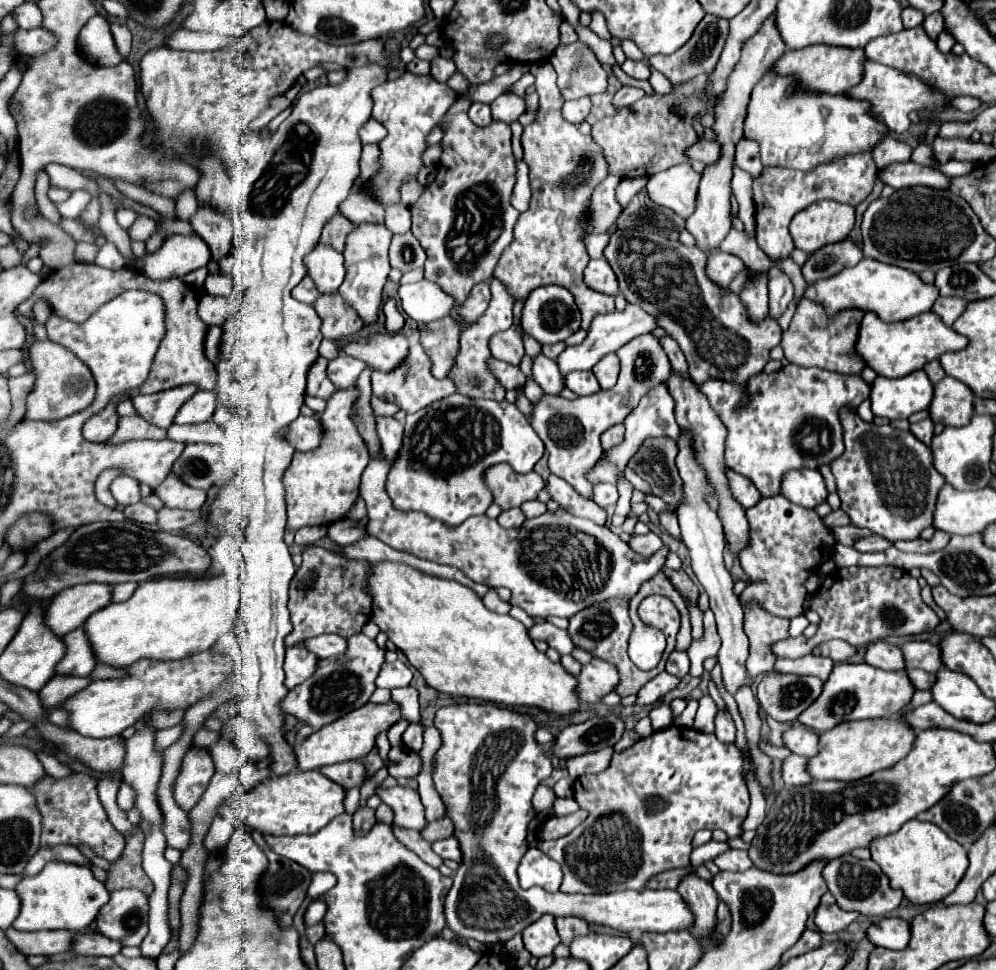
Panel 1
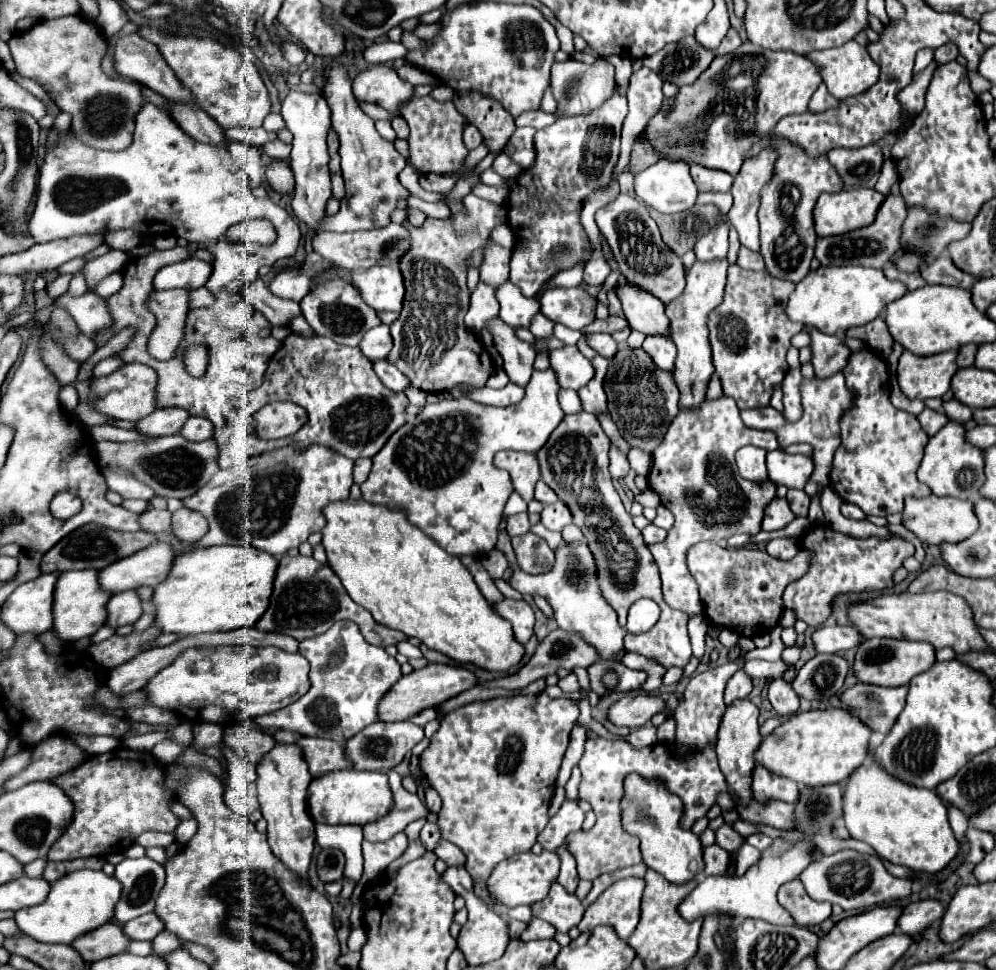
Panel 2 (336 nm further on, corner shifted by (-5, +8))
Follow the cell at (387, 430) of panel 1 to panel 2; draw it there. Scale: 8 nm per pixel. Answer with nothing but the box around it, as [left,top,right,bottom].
[374,359,408,391]

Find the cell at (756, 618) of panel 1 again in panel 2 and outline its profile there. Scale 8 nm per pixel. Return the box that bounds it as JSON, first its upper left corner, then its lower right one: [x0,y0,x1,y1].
[686,543,814,637]

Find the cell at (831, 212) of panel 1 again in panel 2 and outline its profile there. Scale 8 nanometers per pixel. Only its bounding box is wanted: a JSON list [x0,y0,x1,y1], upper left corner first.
[814,189,884,237]

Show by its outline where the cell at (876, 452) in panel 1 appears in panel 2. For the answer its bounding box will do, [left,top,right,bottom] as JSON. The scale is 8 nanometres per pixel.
[830,349,932,517]

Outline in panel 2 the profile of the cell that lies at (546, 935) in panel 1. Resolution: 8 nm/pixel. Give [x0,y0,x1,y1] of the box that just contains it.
[532,883,584,933]

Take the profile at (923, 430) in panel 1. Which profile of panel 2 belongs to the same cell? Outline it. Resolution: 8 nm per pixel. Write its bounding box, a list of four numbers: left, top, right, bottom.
[918,409,948,435]

